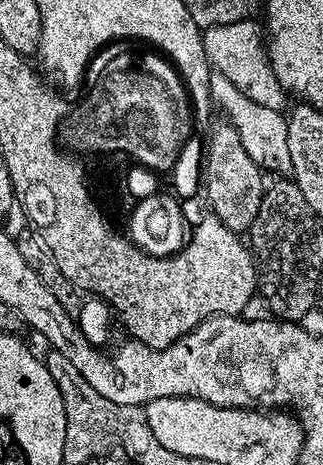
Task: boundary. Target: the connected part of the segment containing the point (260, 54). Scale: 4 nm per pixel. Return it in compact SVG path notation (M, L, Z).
M251 18L229 25L218 25L205 28L202 40L206 47L206 56L211 68L227 77L228 81L246 97L258 105L267 106L283 112L287 107L288 93L283 90L279 79L272 72L270 59L267 57L264 33L261 24Z

